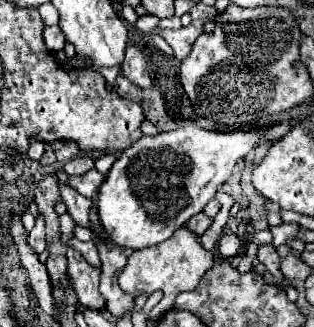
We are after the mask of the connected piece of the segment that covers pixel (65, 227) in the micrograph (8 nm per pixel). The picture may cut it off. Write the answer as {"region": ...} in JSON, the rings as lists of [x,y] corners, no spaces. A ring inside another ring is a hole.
{"region":[[[62,214],[62,216],[60,216],[60,228],[62,228],[62,242],[64,242],[66,246],[70,246],[70,244],[68,244],[68,240],[70,240],[72,236],[74,236],[74,234],[72,234],[74,226],[76,226],[76,224],[74,224],[74,220],[72,220],[72,218],[68,216],[68,214]]]}

